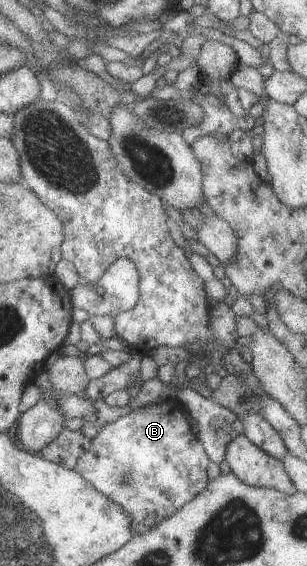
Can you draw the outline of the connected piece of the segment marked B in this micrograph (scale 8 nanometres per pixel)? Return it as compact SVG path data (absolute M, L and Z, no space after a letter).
M168 398L163 403L132 408L130 413L104 425L91 439L90 449L80 454L74 470L108 499L121 505L131 521L135 536L153 530L161 521L200 495L209 482L206 467L210 461L181 403L175 398Z

